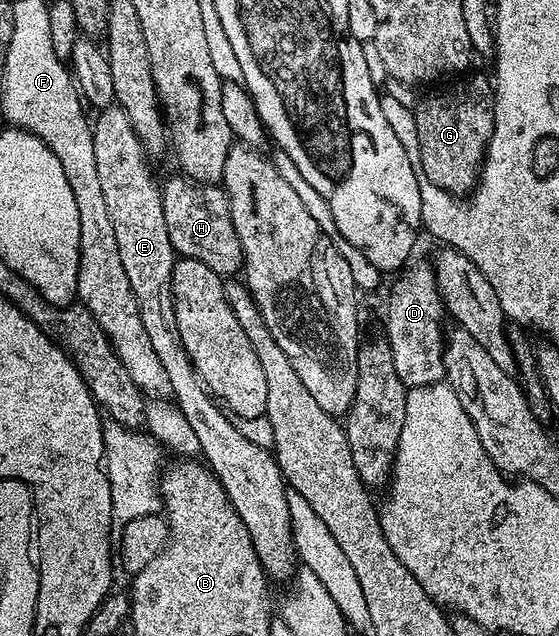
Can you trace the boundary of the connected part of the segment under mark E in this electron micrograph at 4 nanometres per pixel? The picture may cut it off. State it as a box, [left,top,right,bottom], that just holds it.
[92,108,299,582]

